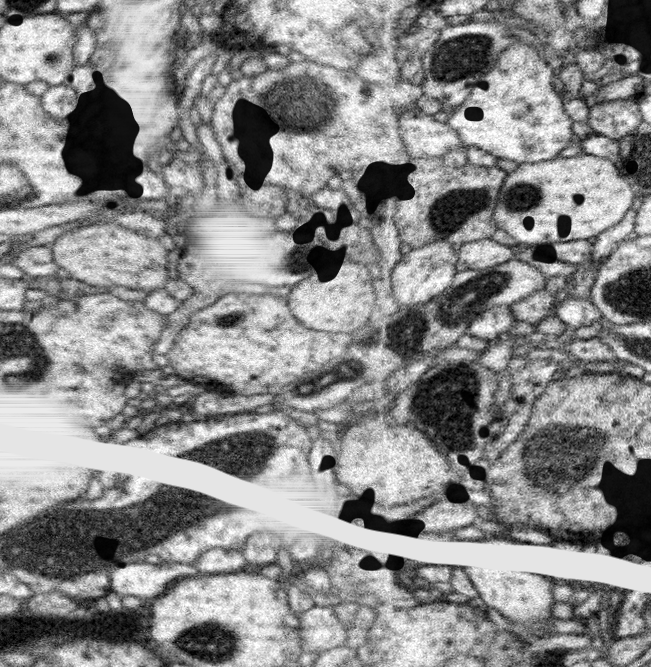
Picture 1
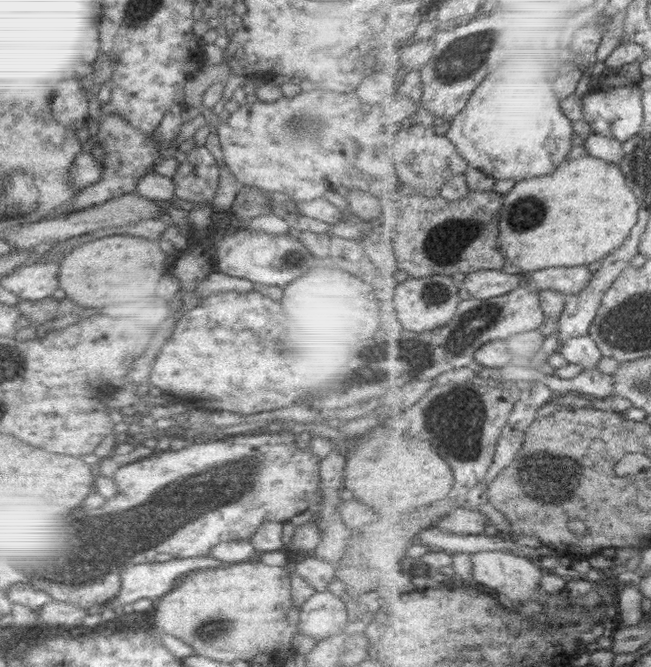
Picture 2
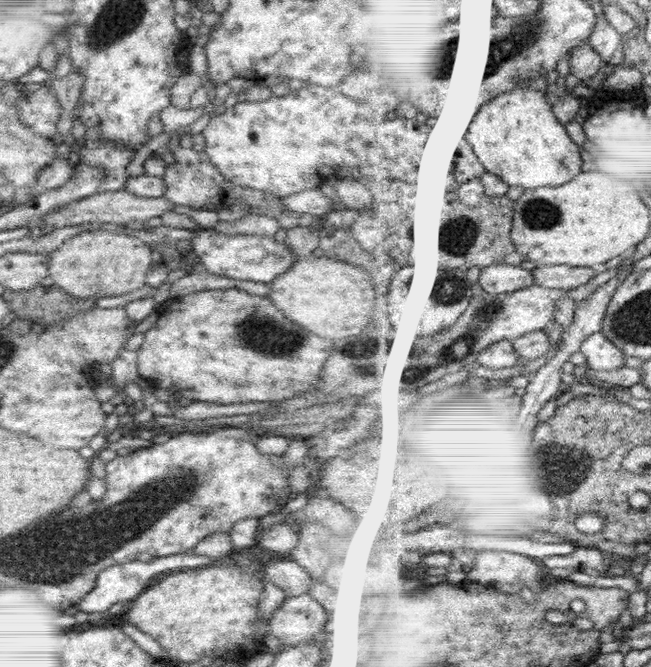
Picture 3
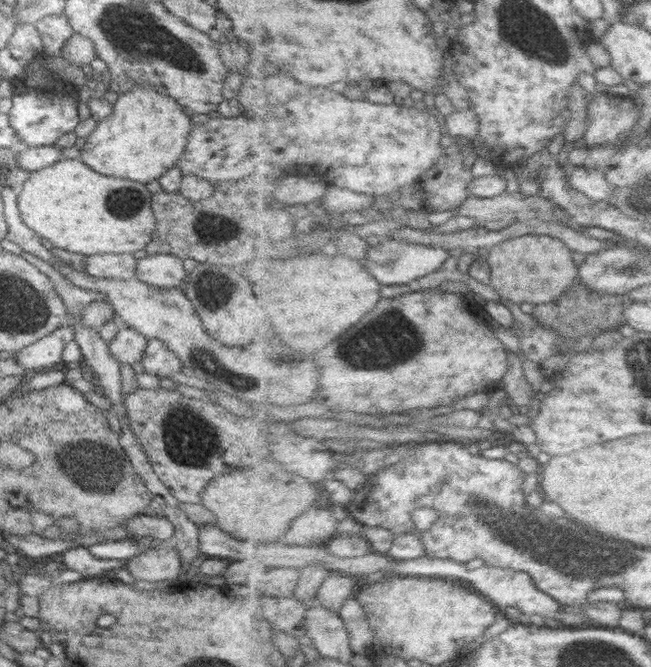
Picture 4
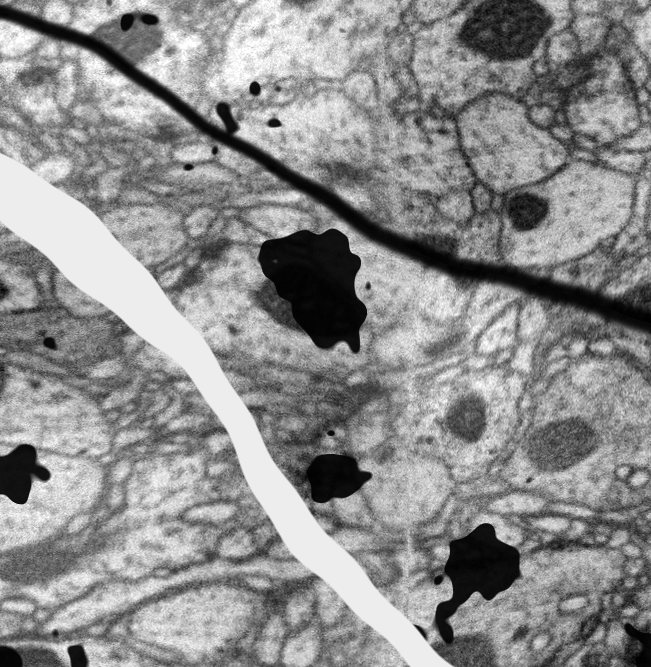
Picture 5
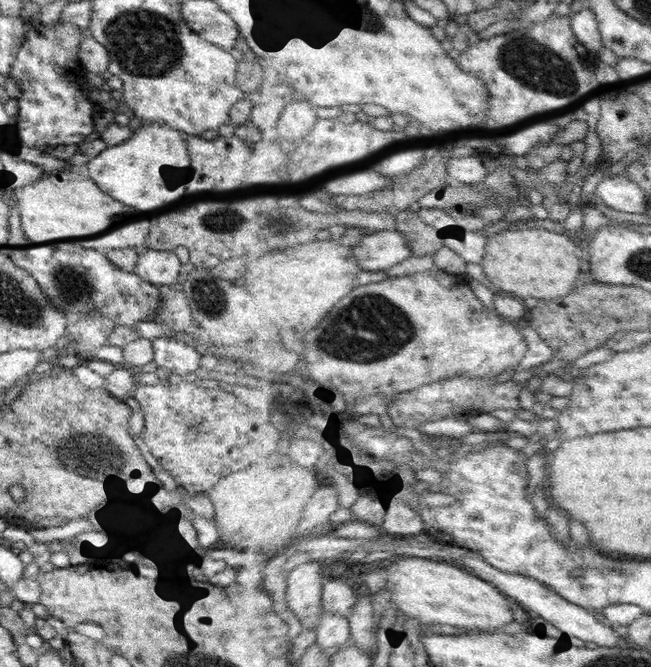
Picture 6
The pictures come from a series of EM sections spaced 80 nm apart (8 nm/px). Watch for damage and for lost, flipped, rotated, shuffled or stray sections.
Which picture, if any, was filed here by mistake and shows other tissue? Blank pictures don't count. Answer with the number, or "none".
none

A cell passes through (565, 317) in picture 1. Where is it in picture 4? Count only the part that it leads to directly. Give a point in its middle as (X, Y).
(46, 353)

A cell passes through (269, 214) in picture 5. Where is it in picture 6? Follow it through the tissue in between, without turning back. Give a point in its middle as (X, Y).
(377, 253)

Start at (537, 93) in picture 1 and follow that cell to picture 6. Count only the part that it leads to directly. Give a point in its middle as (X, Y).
(147, 175)

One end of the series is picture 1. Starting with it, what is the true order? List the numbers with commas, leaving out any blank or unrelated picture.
1, 2, 3, 4, 5, 6

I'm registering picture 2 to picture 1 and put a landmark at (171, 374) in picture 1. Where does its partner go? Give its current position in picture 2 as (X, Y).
(157, 393)

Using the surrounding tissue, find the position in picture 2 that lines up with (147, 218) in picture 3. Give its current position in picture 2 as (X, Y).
(162, 219)

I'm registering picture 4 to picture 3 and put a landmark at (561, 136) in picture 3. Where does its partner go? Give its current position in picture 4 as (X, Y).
(100, 128)

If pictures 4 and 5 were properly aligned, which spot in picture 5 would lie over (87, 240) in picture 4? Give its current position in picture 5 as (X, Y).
(563, 247)

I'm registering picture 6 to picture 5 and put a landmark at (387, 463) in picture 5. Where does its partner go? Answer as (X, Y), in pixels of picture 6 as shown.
(282, 473)

